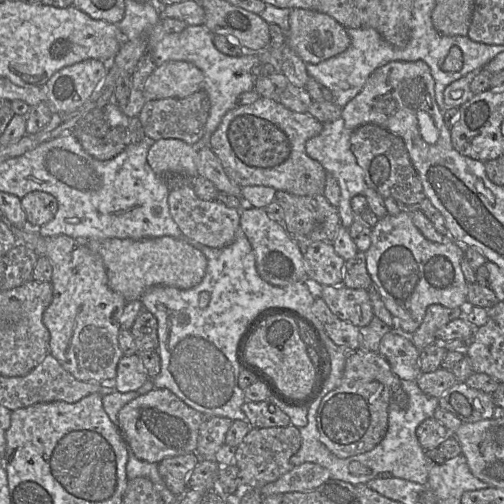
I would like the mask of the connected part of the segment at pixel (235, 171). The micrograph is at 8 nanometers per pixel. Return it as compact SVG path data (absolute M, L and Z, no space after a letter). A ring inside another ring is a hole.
M262 98L256 102L235 106L222 118L212 134L209 145L221 162L228 177L240 187L268 186L298 196L321 195L324 192L327 172L305 150L307 140L321 133L323 123L308 113L298 113L284 107L280 102Z

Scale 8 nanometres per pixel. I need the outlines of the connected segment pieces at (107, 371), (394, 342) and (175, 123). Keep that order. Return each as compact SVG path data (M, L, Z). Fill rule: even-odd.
M29 226L12 227L12 231L19 243L30 247L39 257L47 257L52 265L50 283L53 287L53 299L43 313L43 323L50 334L49 354L79 381L87 383L115 381L118 363L124 356L118 343L121 330L119 318L127 301L110 288L101 257L91 251L85 241L69 236L44 237L37 229Z
M392 330L381 339L378 352L388 361L396 377L416 381L421 374L419 351L410 335Z
M201 89L186 98L166 98L147 101L138 117L147 140L179 139L198 147L198 143L204 135L209 111L209 96L205 90Z

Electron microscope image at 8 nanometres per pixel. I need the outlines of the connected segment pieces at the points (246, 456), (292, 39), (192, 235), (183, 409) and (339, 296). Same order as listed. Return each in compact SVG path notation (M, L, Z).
M293 425L285 427L250 428L242 442L235 449L235 465L240 472L242 490L259 490L276 481L293 467L290 458L300 449L299 429Z
M293 8L286 36L291 49L305 62L318 64L348 49L347 28L327 14Z
M191 185L170 190L168 205L173 220L185 237L215 249L221 249L233 243L240 226L240 210L229 208L218 200L200 199Z
M153 389L127 403L118 414L118 427L136 458L158 464L165 458L194 453L202 424L208 419L168 389Z
M322 286L314 289L316 296L321 297L340 320L361 328L368 325L374 317L367 289L353 289L346 286Z

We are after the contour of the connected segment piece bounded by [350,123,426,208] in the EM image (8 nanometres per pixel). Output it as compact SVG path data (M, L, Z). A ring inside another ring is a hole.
M363 124L356 128L351 135L351 151L362 168L365 182L383 198L392 197L401 201L408 208L418 208L418 204L426 197L419 175L411 161L405 142L399 136L376 125Z

